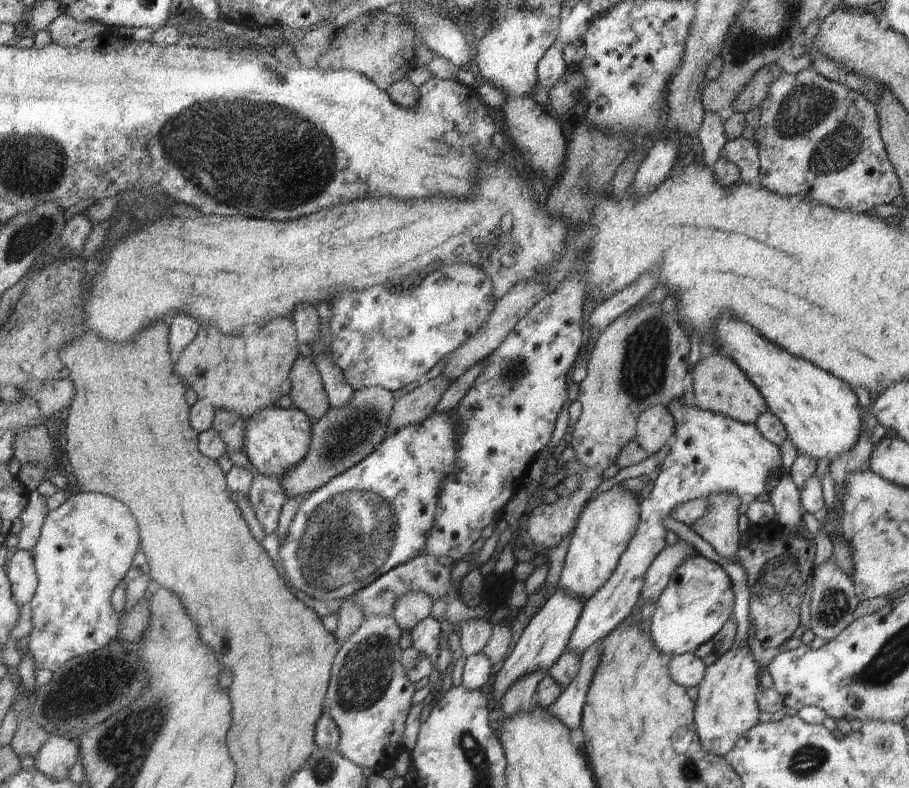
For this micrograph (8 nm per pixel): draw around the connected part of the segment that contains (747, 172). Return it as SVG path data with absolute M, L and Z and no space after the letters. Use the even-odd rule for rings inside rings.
M739 137L731 141L727 140L720 149L720 156L738 168L743 183L750 187L760 187L758 148L753 139Z

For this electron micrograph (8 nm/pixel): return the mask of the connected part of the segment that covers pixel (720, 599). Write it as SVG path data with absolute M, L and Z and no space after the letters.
M697 553L676 569L667 588L655 602L649 628L652 639L665 654L671 656L694 651L714 637L733 617L733 600L731 582L726 572Z

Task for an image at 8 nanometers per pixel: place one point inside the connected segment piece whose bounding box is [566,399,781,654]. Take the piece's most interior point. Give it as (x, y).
(711, 453)

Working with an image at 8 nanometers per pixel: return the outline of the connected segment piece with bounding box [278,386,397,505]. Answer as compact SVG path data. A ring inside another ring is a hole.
M382 386L365 387L355 389L352 394L351 402L343 408L331 407L324 417L312 420L312 443L310 452L306 459L291 469L286 477L279 479L283 490L288 494L288 498L302 499L300 505L309 498L311 493L331 482L335 477L342 475L362 460L365 460L379 445L387 438L390 428L390 416L393 412L395 403L393 391Z

